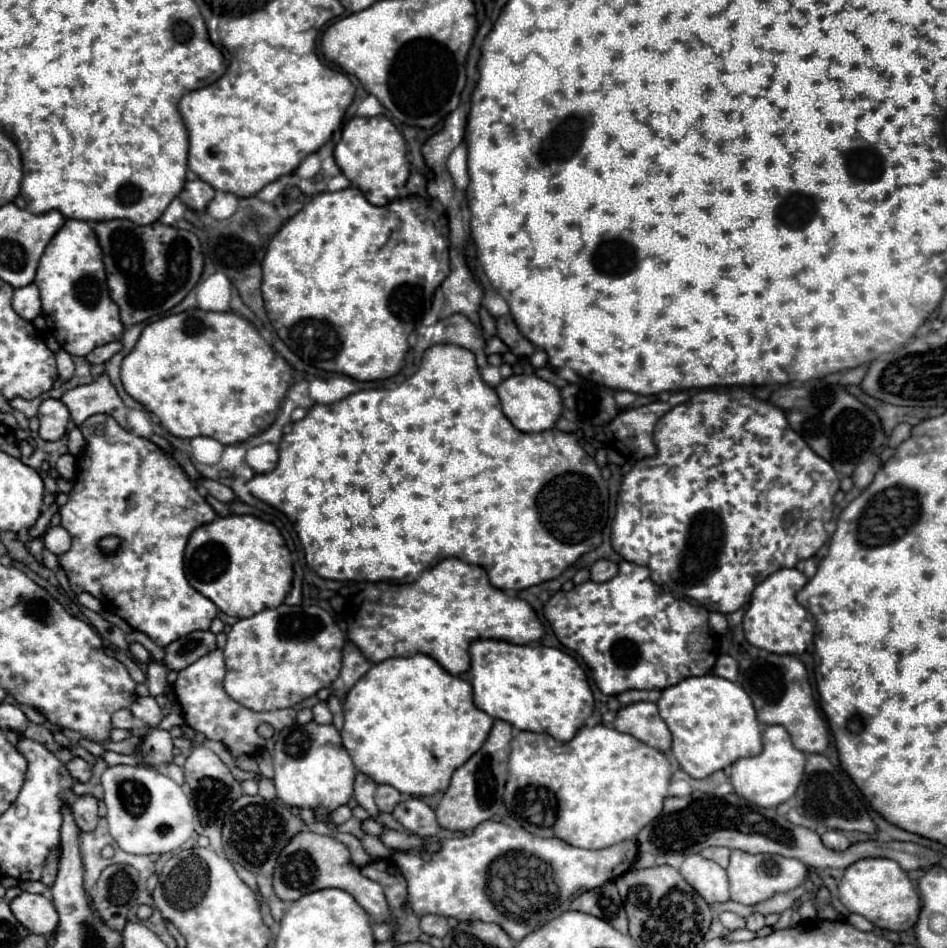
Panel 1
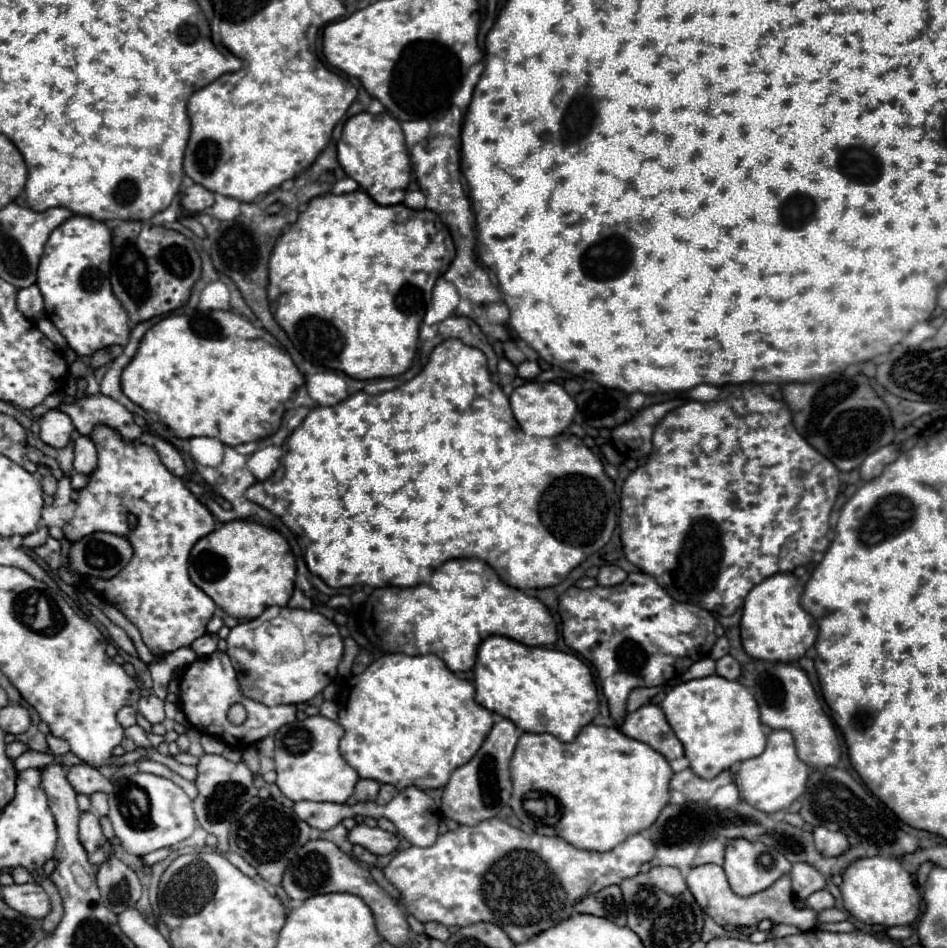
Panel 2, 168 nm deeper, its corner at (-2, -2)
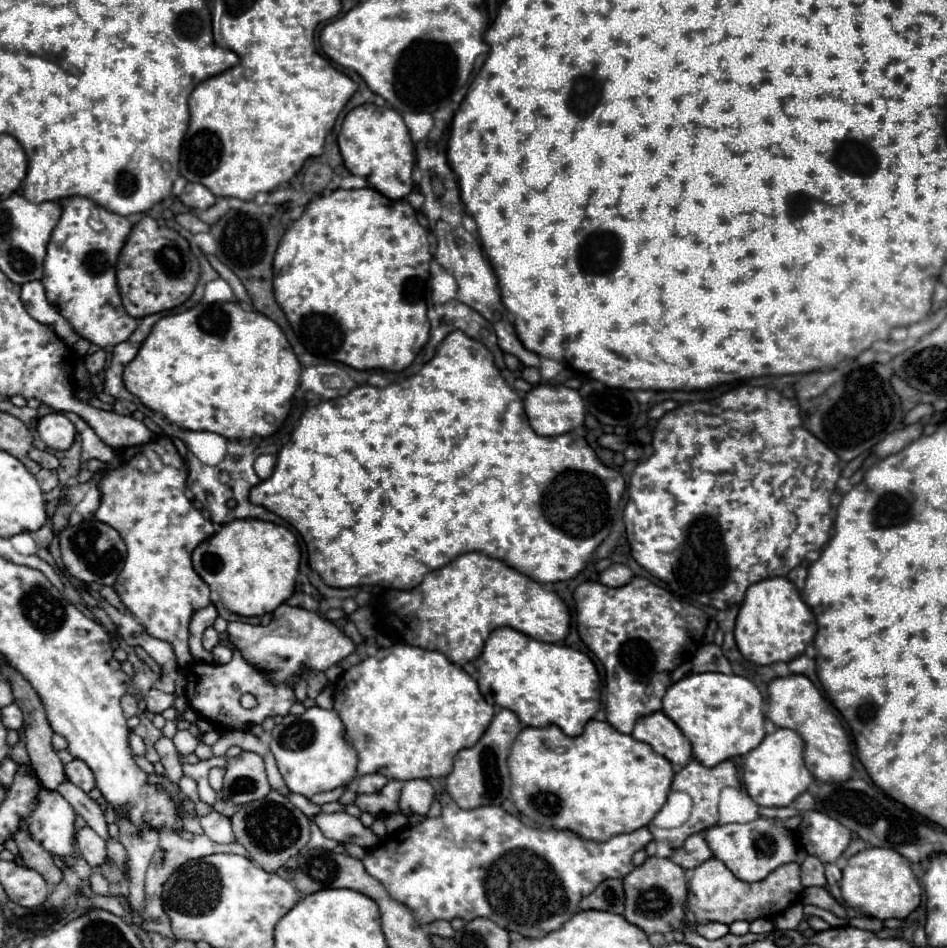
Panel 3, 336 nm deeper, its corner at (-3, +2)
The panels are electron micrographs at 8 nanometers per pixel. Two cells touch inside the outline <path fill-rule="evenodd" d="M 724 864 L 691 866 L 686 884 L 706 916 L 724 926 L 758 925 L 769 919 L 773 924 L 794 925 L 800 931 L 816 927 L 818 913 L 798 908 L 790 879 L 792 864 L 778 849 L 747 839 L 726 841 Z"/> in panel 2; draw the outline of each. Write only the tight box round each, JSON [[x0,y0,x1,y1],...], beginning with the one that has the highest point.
[[722,839,792,897],[686,865,818,931]]

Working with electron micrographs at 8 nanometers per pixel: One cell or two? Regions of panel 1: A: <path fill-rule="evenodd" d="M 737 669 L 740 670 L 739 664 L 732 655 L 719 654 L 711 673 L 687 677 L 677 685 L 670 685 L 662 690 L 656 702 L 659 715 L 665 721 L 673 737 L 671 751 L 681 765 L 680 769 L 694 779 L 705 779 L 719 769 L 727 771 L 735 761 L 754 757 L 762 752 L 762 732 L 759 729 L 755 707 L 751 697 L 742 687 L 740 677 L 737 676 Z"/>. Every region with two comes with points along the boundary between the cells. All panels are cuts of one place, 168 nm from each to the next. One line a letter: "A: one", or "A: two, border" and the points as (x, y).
A: two, border (711, 673), (723, 676), (729, 680), (739, 680)

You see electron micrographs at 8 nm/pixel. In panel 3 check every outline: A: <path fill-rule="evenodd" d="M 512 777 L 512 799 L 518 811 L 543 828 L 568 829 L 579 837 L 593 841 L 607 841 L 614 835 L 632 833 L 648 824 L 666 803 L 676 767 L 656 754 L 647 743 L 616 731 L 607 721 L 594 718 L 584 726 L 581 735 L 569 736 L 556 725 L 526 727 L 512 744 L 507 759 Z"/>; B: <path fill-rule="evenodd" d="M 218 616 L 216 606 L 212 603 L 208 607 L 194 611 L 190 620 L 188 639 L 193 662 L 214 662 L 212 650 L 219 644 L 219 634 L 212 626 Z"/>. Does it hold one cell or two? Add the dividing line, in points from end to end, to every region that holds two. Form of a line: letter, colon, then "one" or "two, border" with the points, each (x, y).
A: one
B: two, border (211, 626), (208, 626), (203, 631), (201, 637), (201, 644), (211, 650)

